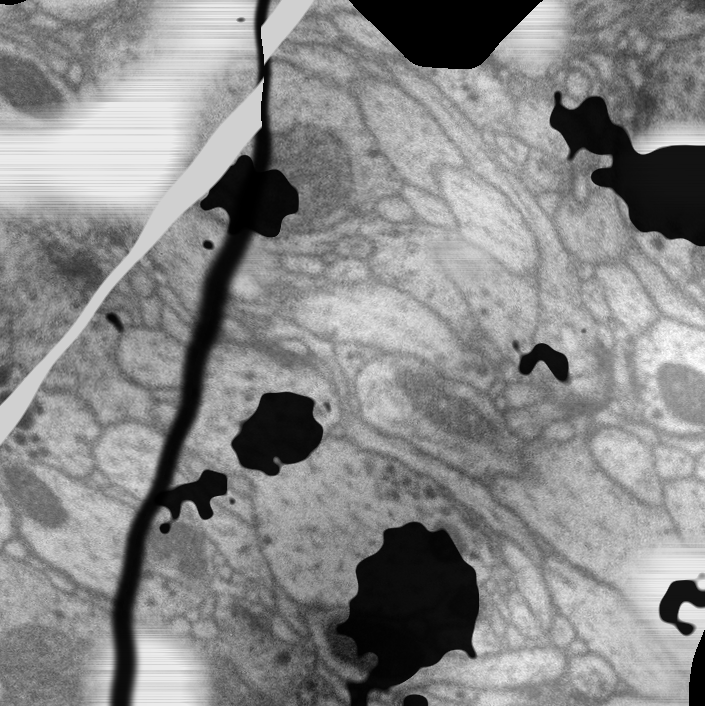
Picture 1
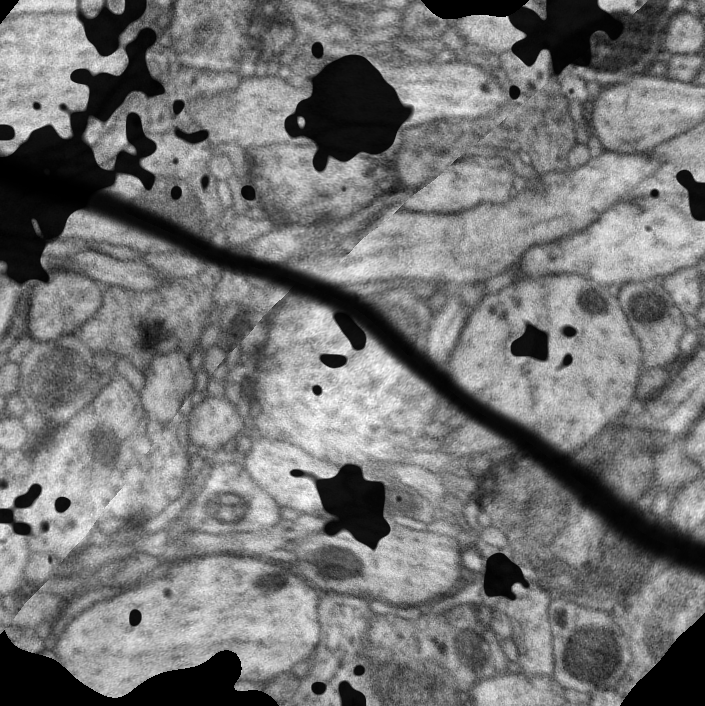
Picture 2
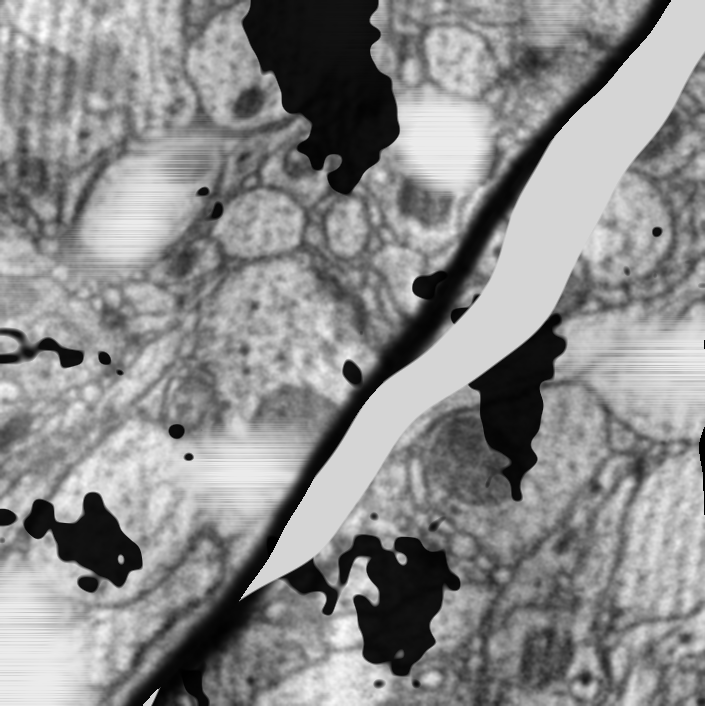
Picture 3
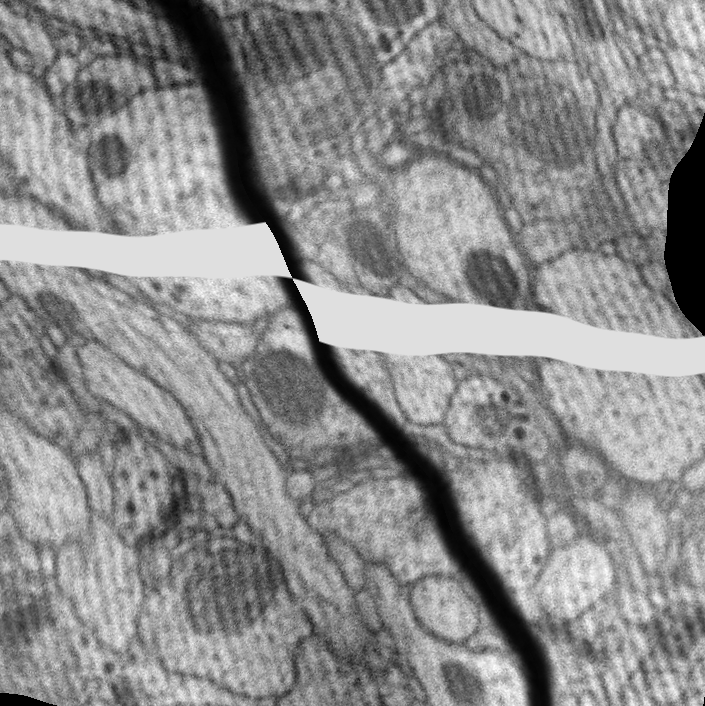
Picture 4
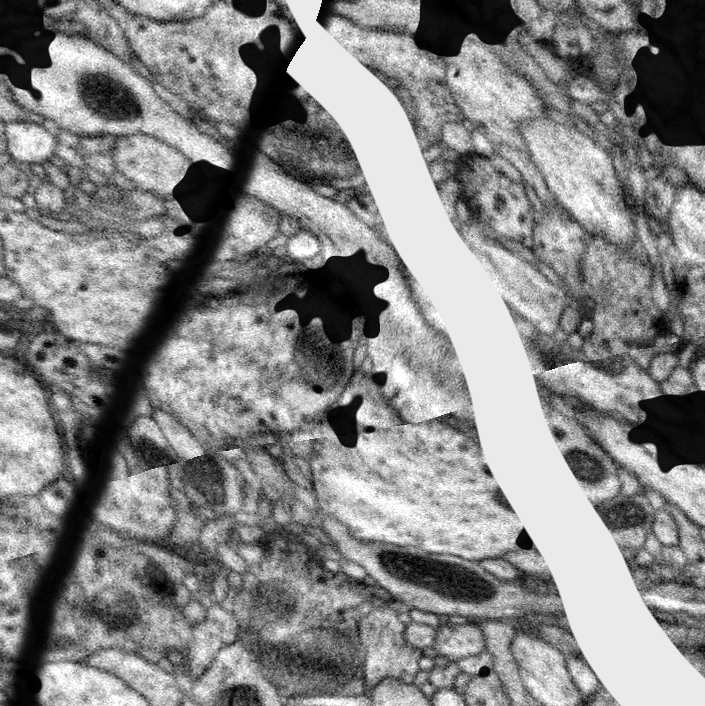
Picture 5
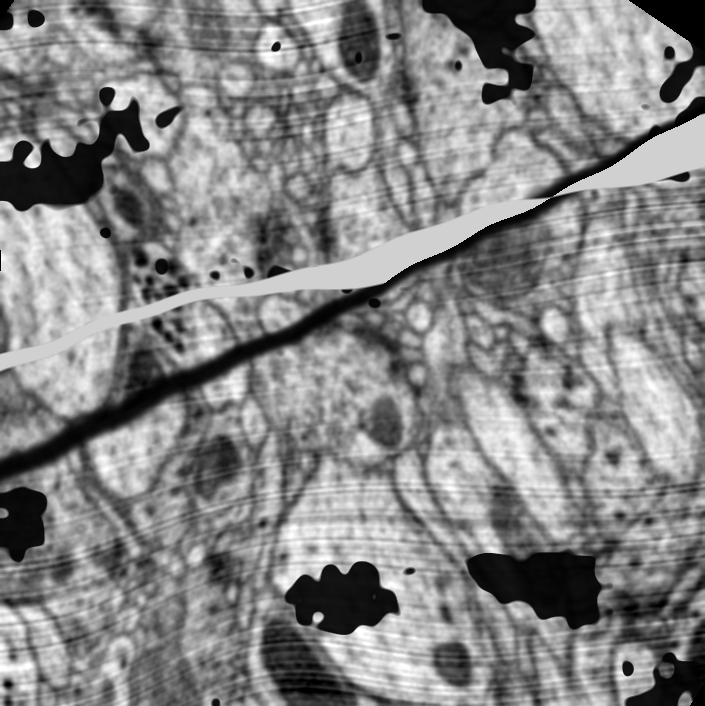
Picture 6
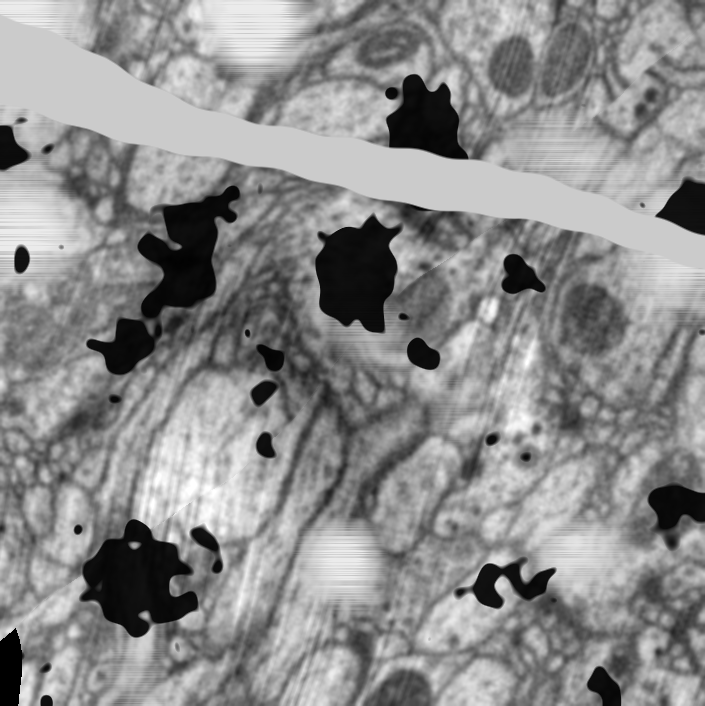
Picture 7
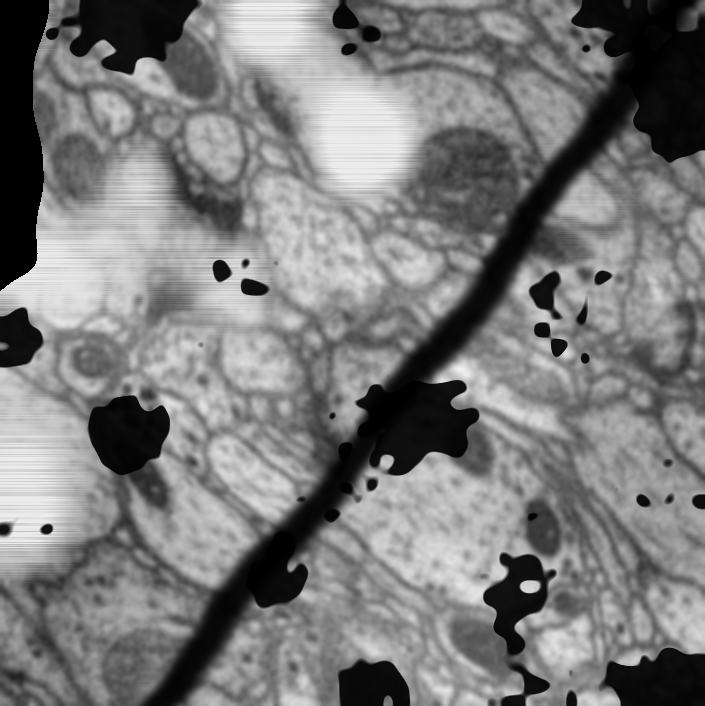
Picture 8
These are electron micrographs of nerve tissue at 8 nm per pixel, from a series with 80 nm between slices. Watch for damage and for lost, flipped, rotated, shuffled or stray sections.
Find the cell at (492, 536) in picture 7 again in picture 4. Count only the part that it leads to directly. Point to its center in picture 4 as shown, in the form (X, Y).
(99, 493)

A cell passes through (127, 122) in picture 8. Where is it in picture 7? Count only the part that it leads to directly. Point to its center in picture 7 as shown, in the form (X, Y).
(611, 2)

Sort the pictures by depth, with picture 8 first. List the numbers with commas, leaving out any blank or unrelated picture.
8, 1, 6, 5, 4, 2, 3, 7

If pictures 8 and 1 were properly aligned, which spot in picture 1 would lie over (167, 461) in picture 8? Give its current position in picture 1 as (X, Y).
(52, 472)

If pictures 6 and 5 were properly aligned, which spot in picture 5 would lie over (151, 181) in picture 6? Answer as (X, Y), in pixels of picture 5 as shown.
(10, 297)

